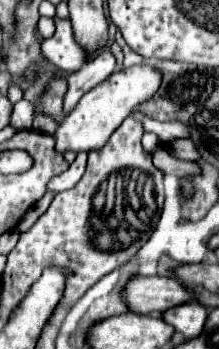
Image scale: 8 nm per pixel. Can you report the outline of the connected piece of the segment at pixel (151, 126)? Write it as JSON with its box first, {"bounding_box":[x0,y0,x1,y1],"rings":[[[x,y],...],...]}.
{"bounding_box":[133,112,189,144],"rings":[[[133,112],[133,116],[143,122],[147,132],[155,132],[163,144],[169,144],[169,142],[179,140],[179,138],[189,138],[189,126],[181,124],[181,120],[157,122],[157,120],[151,120],[149,116],[141,114],[141,112]]]}

